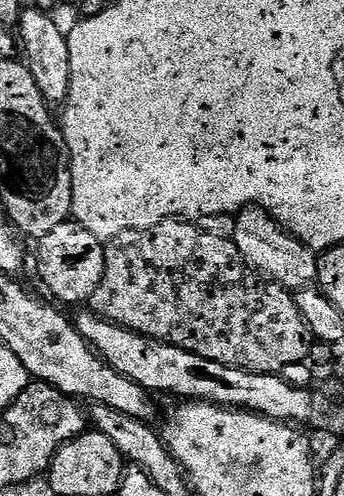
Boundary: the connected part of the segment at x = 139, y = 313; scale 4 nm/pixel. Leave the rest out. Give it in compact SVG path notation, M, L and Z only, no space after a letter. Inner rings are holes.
M167 219L156 227L120 231L120 235L116 235L111 241L105 242L105 247L104 279L100 279L100 287L96 287L96 291L91 295L88 302L89 312L95 313L97 317L103 317L106 321L122 325L124 328L136 331L145 337L155 337L158 341L200 355L200 359L208 359L212 363L224 363L228 367L236 367L249 373L273 373L278 375L288 364L300 364L309 358L312 338L308 331L308 323L304 323L304 315L300 315L300 311L296 307L294 293L282 285L277 285L274 281L263 279L255 273L238 254L238 248L233 240L216 239L212 235L204 235L204 231L200 231L197 224L186 219Z

